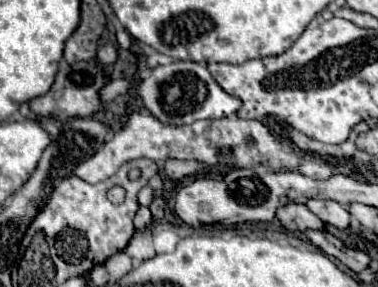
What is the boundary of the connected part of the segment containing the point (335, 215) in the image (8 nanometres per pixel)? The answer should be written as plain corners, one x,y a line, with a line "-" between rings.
309,199
307,207
325,223
325,225
333,225
337,229
349,229
351,225
351,215
349,211
335,203
335,201
319,201
319,199

